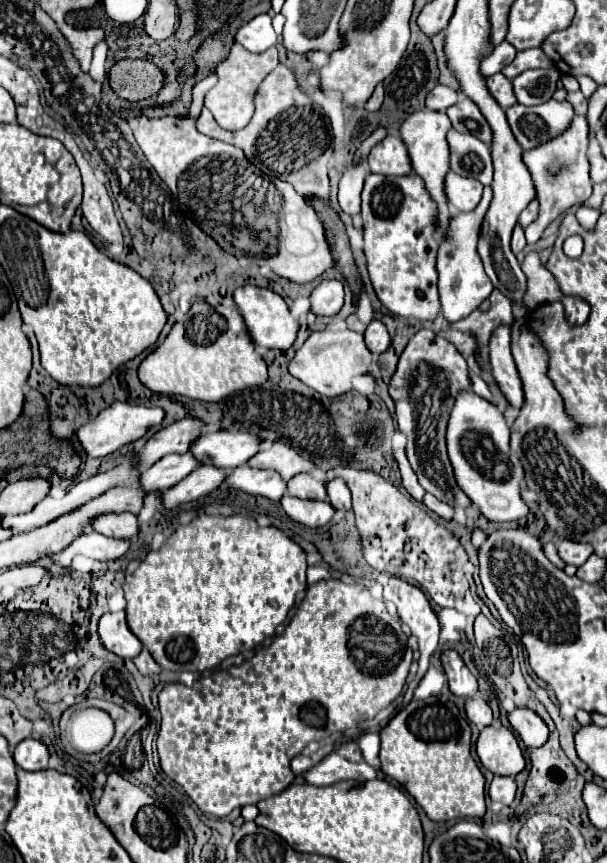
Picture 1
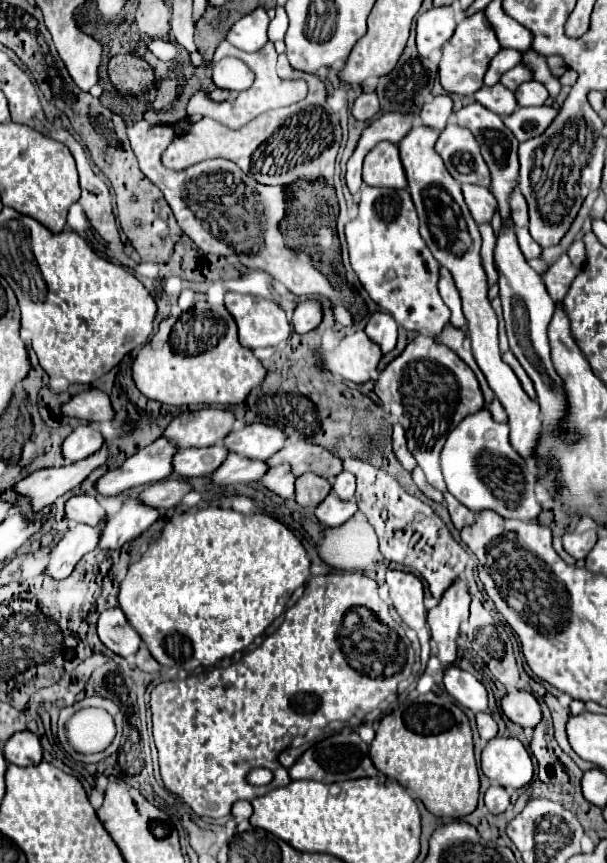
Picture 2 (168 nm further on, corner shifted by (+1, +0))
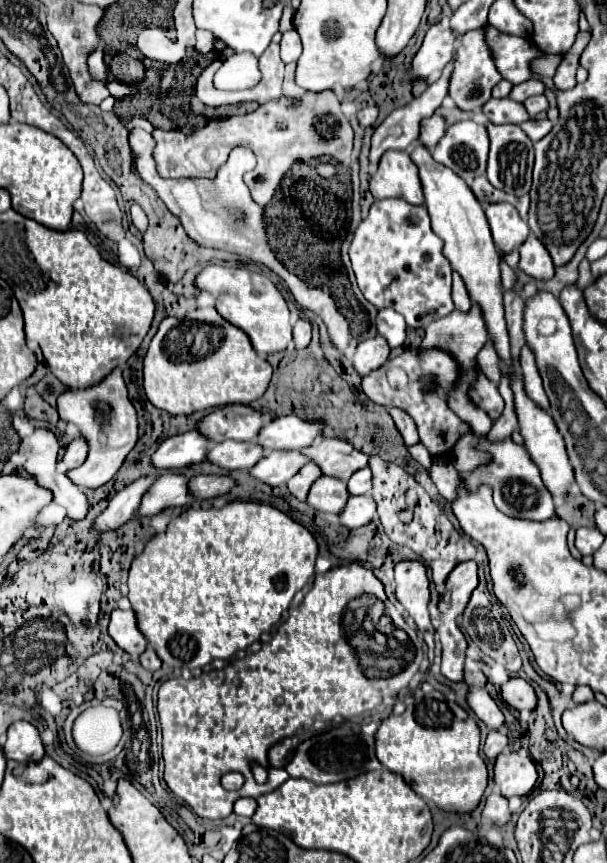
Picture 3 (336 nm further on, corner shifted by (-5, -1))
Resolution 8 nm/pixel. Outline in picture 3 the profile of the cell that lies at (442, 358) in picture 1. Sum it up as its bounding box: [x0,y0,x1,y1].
[361,350,469,458]

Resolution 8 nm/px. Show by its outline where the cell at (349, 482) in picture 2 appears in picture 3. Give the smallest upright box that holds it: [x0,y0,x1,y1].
[347,468,371,496]

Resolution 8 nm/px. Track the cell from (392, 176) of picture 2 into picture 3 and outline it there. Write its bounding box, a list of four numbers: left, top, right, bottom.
[369,150,423,206]

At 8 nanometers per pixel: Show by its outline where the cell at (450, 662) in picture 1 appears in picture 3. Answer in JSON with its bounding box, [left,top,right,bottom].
[469,688,505,730]

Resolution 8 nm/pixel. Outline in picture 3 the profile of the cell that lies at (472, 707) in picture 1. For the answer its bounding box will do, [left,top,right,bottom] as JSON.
[483,730,509,762]

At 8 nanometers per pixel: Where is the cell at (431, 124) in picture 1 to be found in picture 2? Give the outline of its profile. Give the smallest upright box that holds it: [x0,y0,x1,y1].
[399,125,541,457]

